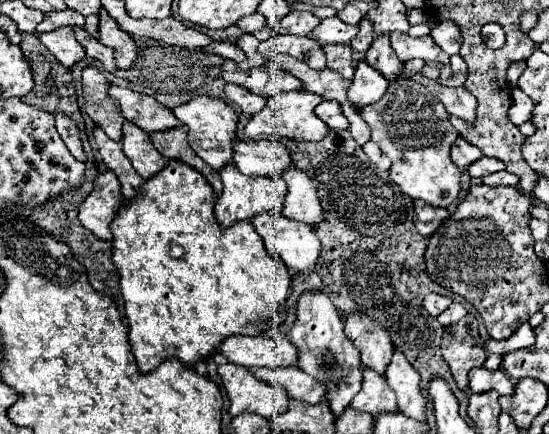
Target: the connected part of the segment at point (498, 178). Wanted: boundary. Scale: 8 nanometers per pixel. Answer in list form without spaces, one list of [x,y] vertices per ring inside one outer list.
[[[498,171],[498,173],[492,173],[492,175],[484,177],[484,183],[492,185],[492,187],[494,185],[510,185],[510,187],[514,187],[514,185],[518,185],[518,177],[508,173],[508,171]]]

